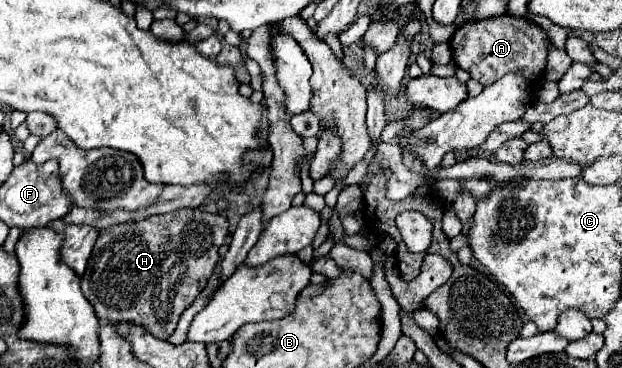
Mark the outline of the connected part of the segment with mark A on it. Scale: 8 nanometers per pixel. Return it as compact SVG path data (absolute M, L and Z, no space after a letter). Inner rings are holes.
M496 16L488 20L474 20L460 26L450 40L450 50L456 64L472 74L482 86L494 84L508 72L524 72L528 78L540 78L546 68L548 36L534 22L518 16Z

